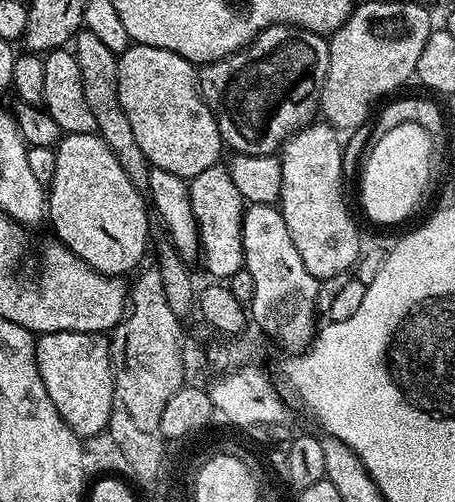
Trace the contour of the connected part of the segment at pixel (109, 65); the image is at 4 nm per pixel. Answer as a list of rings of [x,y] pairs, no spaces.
[[[81,30],[76,33],[74,37],[75,44],[74,55],[78,62],[78,70],[82,70],[82,94],[86,94],[86,106],[90,106],[90,114],[94,114],[96,132],[106,142],[106,146],[110,146],[114,158],[118,158],[118,166],[122,166],[126,178],[130,178],[132,185],[142,194],[147,193],[150,165],[146,154],[142,154],[142,150],[138,150],[138,142],[134,138],[134,130],[131,129],[130,120],[126,118],[126,114],[122,110],[122,102],[118,98],[117,55],[110,50],[106,50],[106,46],[102,46],[102,42],[98,42],[98,38],[95,37],[94,33],[87,30]]]

